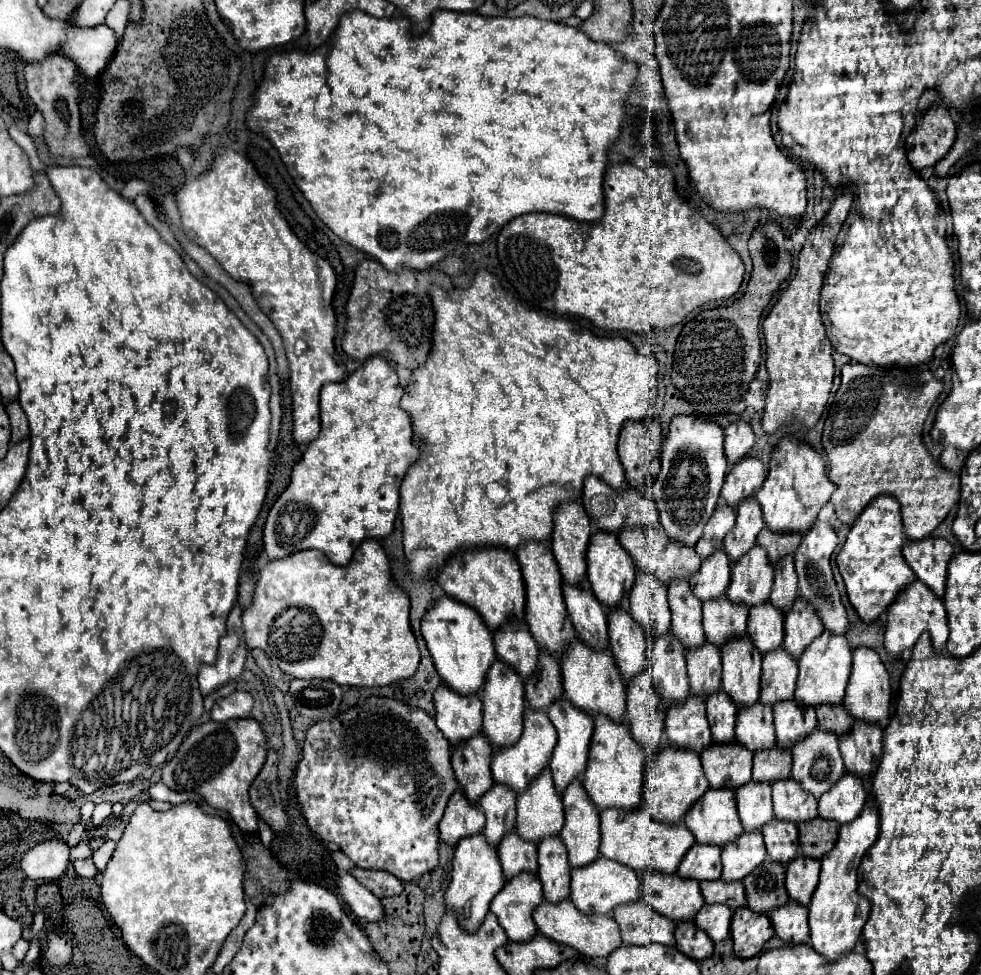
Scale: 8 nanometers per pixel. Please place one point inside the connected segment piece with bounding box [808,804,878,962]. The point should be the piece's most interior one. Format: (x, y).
(836, 913)

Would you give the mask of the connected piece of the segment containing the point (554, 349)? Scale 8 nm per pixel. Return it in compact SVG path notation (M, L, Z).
M480 270L474 276L472 286L466 290L454 288L452 292L446 292L444 288L432 286L432 304L436 308L434 346L424 368L418 368L412 372L412 382L406 386L400 402L400 408L406 410L412 418L414 434L424 440L422 456L408 470L408 476L402 480L402 486L400 486L400 514L402 514L402 528L404 528L406 574L414 582L426 582L430 578L436 578L438 572L446 566L446 562L456 552L466 552L474 548L476 550L504 548L516 554L516 550L526 542L548 544L552 540L556 508L560 508L564 502L580 502L584 480L588 476L600 478L602 482L606 482L610 488L618 492L626 488L624 468L618 460L616 444L626 422L630 420L644 422L652 416L654 404L656 404L656 376L658 376L658 362L654 354L644 356L636 352L632 344L620 336L600 338L600 336L594 336L592 330L576 326L576 322L572 320L566 320L560 316L548 316L548 314L540 314L524 308L516 298L506 294L498 278L486 270Z

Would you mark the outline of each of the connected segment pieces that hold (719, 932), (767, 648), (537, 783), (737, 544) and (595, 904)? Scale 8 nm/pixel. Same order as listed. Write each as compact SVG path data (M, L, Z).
M704 904L700 908L700 912L696 914L696 928L704 930L712 942L722 942L728 932L730 932L730 918L732 918L732 912L730 908L724 908L722 904Z
M772 604L752 608L748 616L748 636L762 656L778 650L784 642L784 616L780 616Z
M548 768L522 792L516 800L516 834L524 842L540 844L544 838L560 834L564 824L562 798L552 788L552 774Z
M748 500L748 504L740 504L740 512L736 512L736 528L728 534L728 540L724 540L724 554L730 558L730 562L740 560L746 556L764 528L762 512L756 500Z
M596 860L584 868L572 870L572 884L570 884L570 900L582 914L606 914L610 916L614 908L636 902L640 898L640 878L636 872L628 872L628 868L620 868L614 860Z

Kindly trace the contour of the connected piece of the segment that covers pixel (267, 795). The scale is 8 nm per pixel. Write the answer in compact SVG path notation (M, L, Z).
M268 750L266 764L250 786L250 802L256 814L276 832L286 832L288 818L284 814L282 792L278 786L278 754Z

